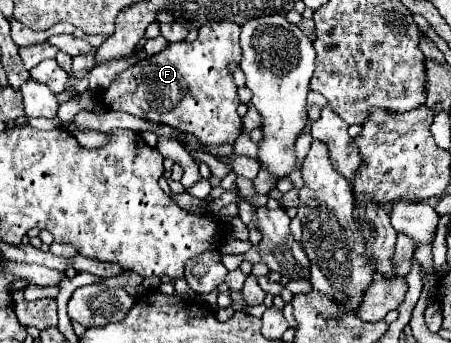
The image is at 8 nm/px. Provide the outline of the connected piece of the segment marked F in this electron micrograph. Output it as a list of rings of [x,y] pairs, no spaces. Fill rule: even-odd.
[[[213,21],[199,29],[195,41],[167,43],[163,51],[119,73],[103,93],[103,105],[191,133],[203,145],[233,143],[243,131],[243,121],[237,115],[237,85],[229,69],[231,63],[237,67],[241,63],[239,31],[237,23]]]

